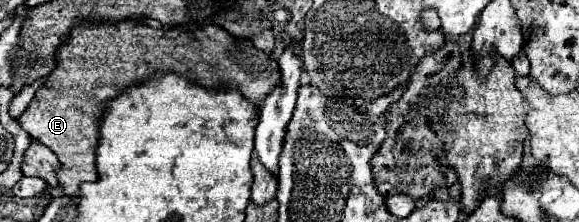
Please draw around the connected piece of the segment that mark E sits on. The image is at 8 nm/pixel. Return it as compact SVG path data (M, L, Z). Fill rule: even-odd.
M133 20L73 28L69 42L57 54L57 66L47 76L45 88L37 92L31 108L19 118L35 140L57 154L61 162L59 184L67 196L75 196L83 182L97 180L95 150L105 104L121 96L125 88L139 86L161 72L181 74L209 90L239 90L257 108L281 84L281 68L275 58L257 50L251 40L235 38L217 24L197 26L191 34L175 28L139 26Z

